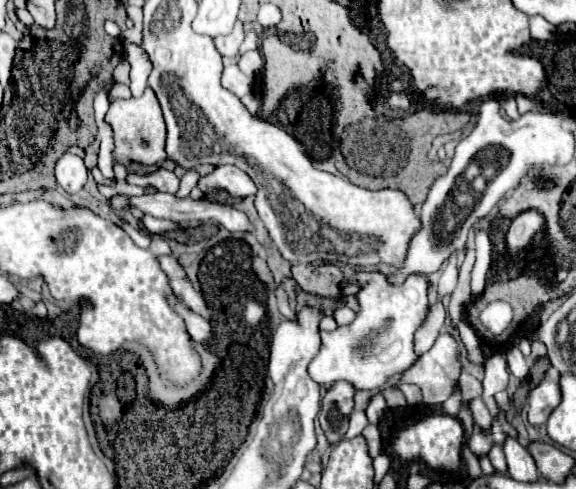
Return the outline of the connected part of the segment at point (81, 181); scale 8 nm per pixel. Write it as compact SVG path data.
M64 153L58 159L58 163L56 163L56 181L68 195L78 193L86 185L86 177L88 177L88 169L86 169L82 157Z

